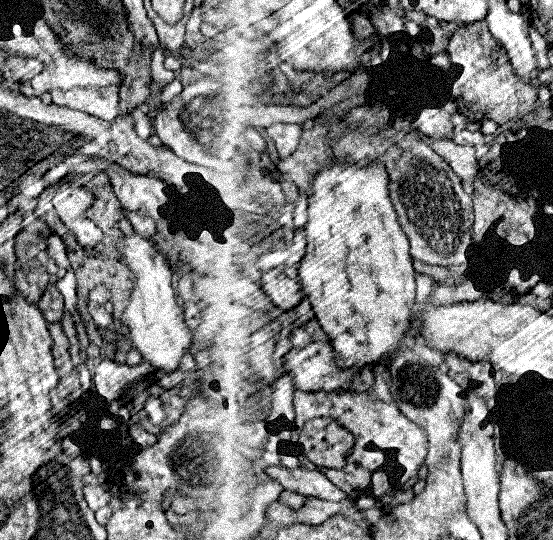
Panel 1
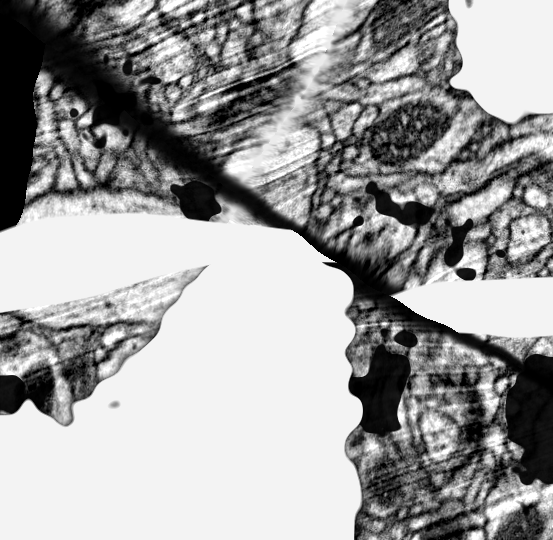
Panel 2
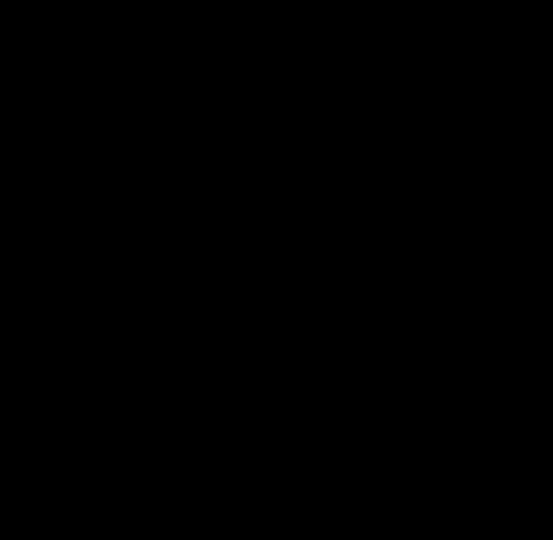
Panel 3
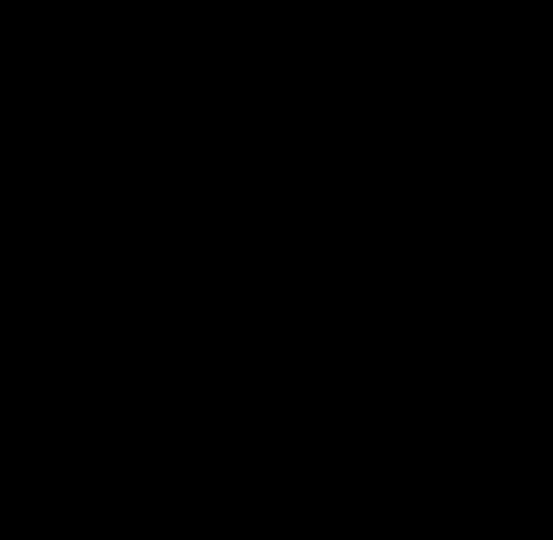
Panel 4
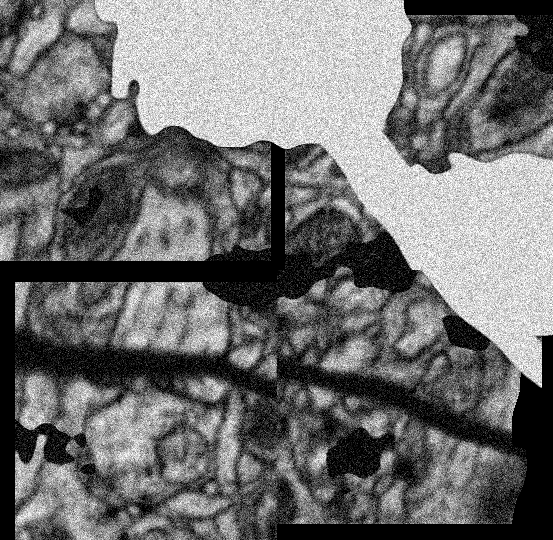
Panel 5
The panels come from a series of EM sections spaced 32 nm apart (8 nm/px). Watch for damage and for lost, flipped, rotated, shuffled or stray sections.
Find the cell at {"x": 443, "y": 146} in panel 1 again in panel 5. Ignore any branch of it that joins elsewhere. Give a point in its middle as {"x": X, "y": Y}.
{"x": 74, "y": 159}

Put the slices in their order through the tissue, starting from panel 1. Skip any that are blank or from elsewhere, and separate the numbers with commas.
1, 5, 2

